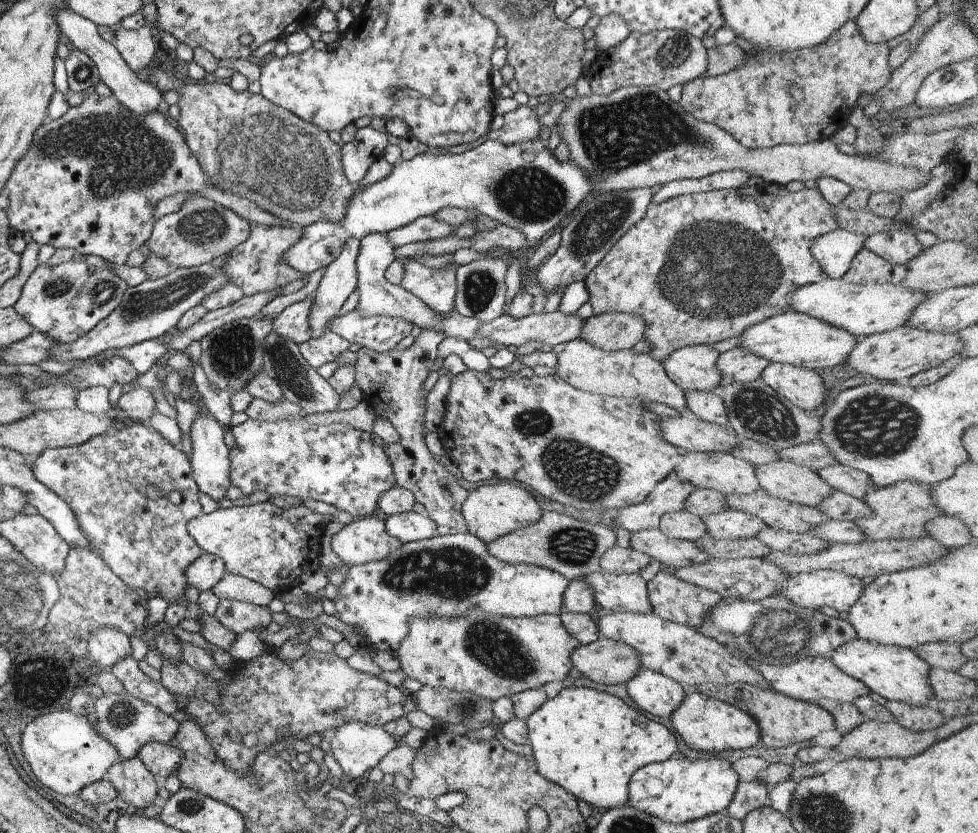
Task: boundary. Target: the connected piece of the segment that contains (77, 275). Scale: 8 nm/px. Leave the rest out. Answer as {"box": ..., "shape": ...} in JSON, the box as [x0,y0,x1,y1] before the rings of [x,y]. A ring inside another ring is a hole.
{"box":[12,259,128,343],"shape":[[[77,259],[60,265],[39,264],[27,278],[20,298],[12,306],[35,332],[42,333],[58,343],[71,343],[90,332],[101,320],[104,320],[123,301],[128,286],[110,269],[89,266]]]}

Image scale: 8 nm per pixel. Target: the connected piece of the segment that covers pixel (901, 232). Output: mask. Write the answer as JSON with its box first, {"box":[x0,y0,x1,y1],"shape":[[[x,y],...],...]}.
{"box":[864,227,923,265],"shape":[[[909,227],[874,233],[864,241],[864,247],[885,258],[893,265],[903,265],[916,258],[923,250]]]}

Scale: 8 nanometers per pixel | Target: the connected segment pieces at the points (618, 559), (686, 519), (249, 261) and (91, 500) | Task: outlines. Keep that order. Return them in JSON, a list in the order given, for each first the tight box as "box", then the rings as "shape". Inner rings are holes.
[{"box":[600,546,651,575],"shape":[[[614,546],[608,549],[600,559],[603,572],[615,575],[639,573],[650,564],[651,556],[634,550],[631,546],[622,548]]]},{"box":[659,510,708,542],"shape":[[[687,510],[662,515],[659,529],[671,539],[697,542],[708,535],[707,526],[702,517]]]},{"box":[221,221,307,297],"shape":[[[254,221],[249,222],[249,225],[251,228],[249,237],[224,256],[227,259],[221,271],[229,278],[230,283],[233,282],[239,286],[248,297],[264,291],[276,291],[294,280],[306,278],[307,274],[296,270],[283,259],[287,250],[301,239],[302,228],[292,224],[288,226],[258,225]]]},{"box":[30,420,203,607],"shape":[[[123,420],[122,424],[115,427],[112,432],[93,436],[78,446],[43,450],[39,455],[33,458],[30,467],[33,470],[37,481],[40,481],[44,486],[47,486],[53,493],[56,493],[66,504],[68,504],[68,506],[70,506],[71,511],[76,517],[77,525],[79,526],[81,533],[88,539],[91,548],[96,554],[103,557],[104,562],[110,567],[110,570],[112,570],[116,576],[119,576],[132,590],[143,591],[149,598],[162,597],[167,600],[168,604],[176,603],[177,605],[184,605],[185,607],[189,605],[188,600],[186,599],[187,578],[185,570],[202,554],[202,549],[188,532],[187,524],[188,521],[191,521],[198,515],[202,515],[203,512],[198,501],[199,488],[192,476],[189,458],[184,451],[178,450],[178,446],[172,445],[168,439],[162,437],[157,431],[154,432],[154,430],[150,430],[144,423]],[[148,485],[158,486],[158,488],[162,490],[164,496],[162,496],[160,500],[148,500],[148,498],[144,498],[143,490]],[[181,491],[183,491],[183,499],[179,504],[174,504],[174,502],[168,498],[168,494],[170,494],[170,492]]]}]

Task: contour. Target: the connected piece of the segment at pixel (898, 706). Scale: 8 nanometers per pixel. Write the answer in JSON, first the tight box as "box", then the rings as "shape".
{"box":[885,701,946,731],"shape":[[[887,701],[885,707],[893,714],[894,721],[911,731],[930,731],[946,721],[938,710],[929,706],[915,707],[900,701]]]}

